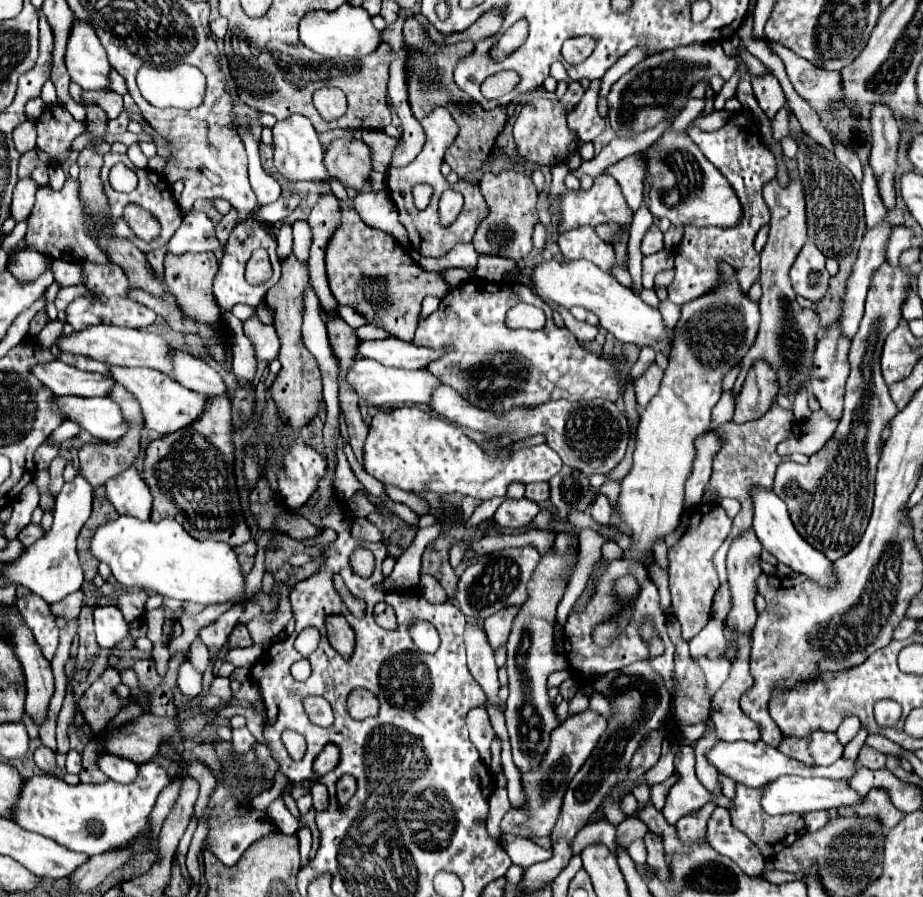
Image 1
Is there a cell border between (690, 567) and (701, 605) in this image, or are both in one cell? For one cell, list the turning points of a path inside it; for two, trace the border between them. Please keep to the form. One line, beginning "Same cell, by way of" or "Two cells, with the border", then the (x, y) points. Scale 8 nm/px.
Same cell, by way of (699, 586)

